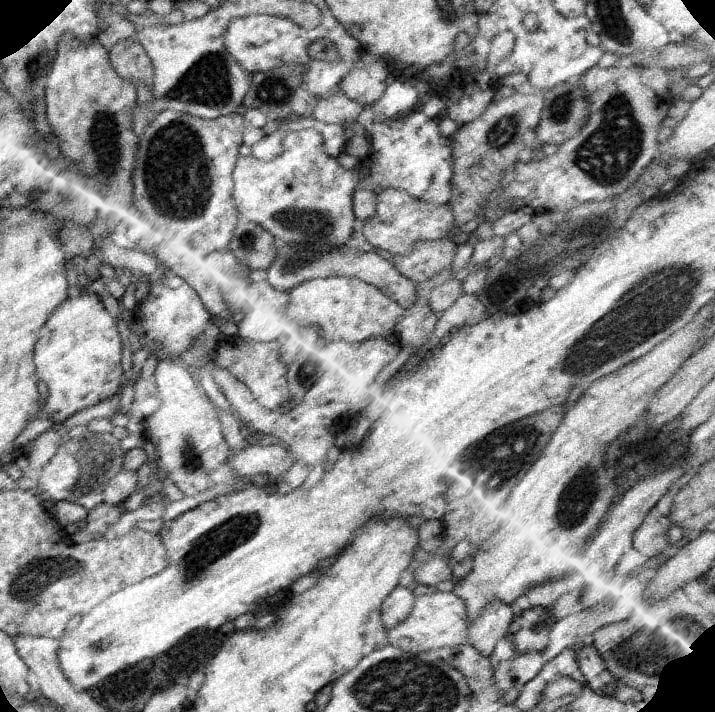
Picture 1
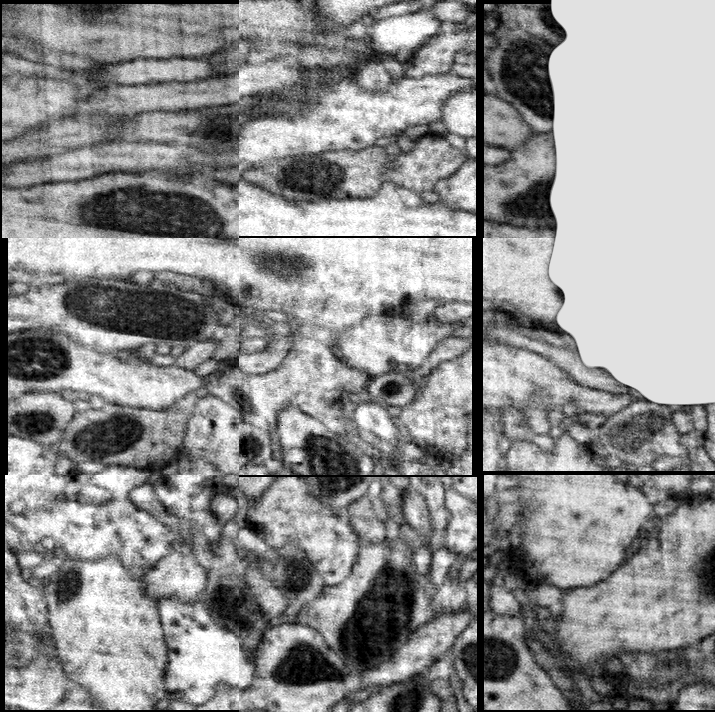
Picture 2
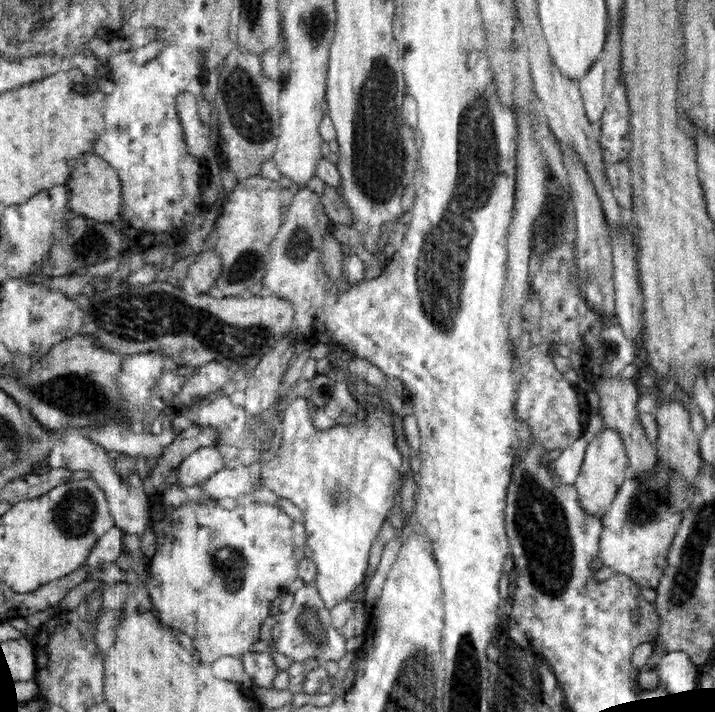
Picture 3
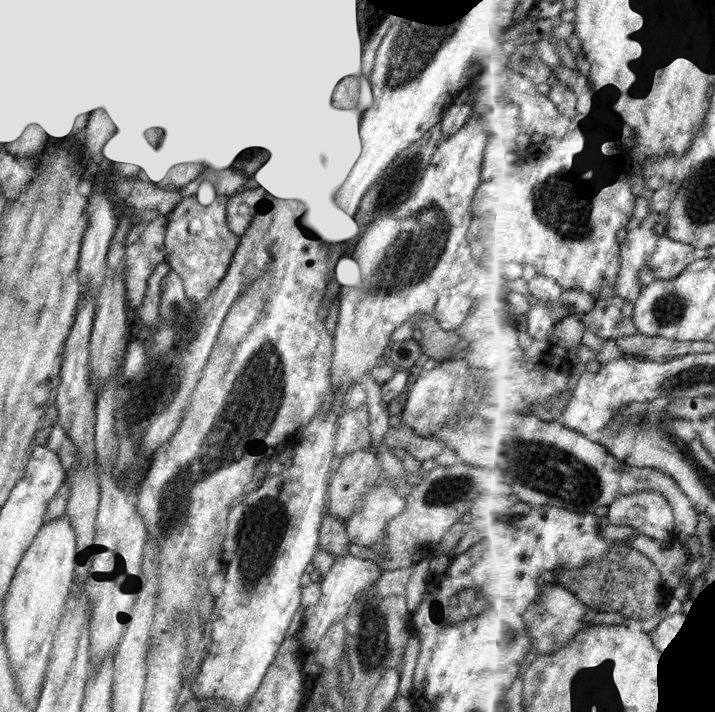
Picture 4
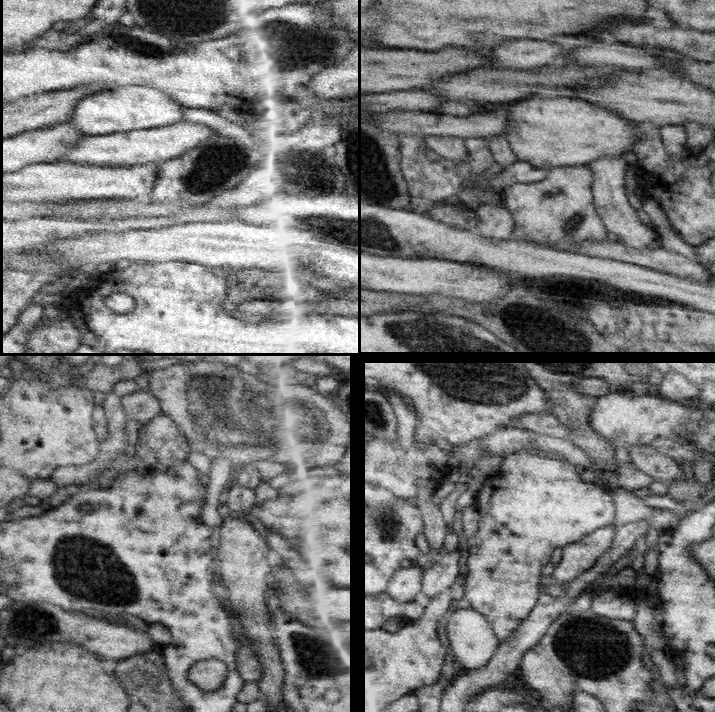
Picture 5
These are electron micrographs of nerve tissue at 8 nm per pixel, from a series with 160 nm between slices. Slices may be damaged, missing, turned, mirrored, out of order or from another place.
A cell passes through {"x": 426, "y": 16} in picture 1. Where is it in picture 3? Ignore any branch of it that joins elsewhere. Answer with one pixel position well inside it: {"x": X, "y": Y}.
{"x": 18, "y": 145}

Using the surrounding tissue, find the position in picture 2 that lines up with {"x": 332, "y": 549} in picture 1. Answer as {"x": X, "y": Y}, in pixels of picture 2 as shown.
{"x": 506, "y": 230}

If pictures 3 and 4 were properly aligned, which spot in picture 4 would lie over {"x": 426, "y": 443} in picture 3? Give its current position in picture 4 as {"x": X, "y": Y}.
{"x": 325, "y": 256}

